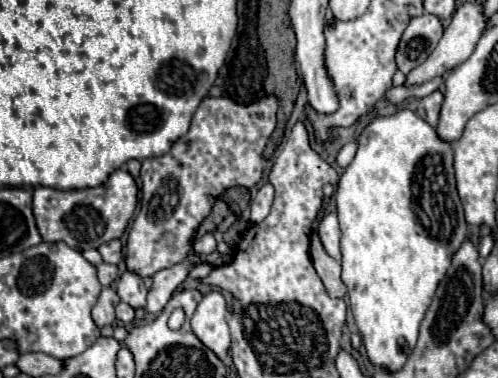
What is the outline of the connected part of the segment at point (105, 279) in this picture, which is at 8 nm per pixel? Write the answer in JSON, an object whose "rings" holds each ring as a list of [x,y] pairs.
{"rings":[[[103,262],[97,266],[97,276],[99,276],[99,282],[103,286],[111,286],[111,282],[117,278],[117,266]]]}

